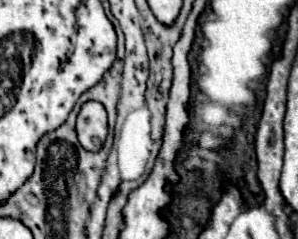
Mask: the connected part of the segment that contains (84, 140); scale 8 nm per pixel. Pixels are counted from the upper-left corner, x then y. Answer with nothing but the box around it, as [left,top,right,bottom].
[76,101,108,151]

